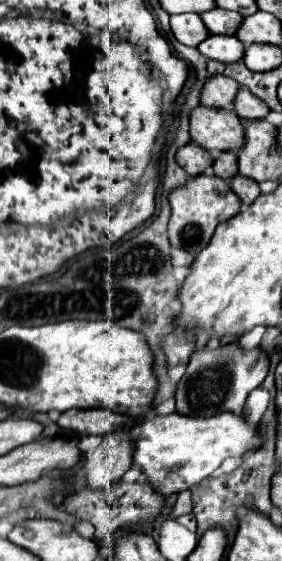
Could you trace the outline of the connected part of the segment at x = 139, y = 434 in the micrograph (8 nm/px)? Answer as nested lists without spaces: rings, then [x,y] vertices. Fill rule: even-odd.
[[[223,412],[213,418],[199,416],[155,416],[131,428],[129,438],[135,442],[133,460],[149,476],[149,484],[165,496],[189,490],[209,478],[225,458],[241,458],[263,446],[265,434],[261,424],[251,424],[245,416]]]

